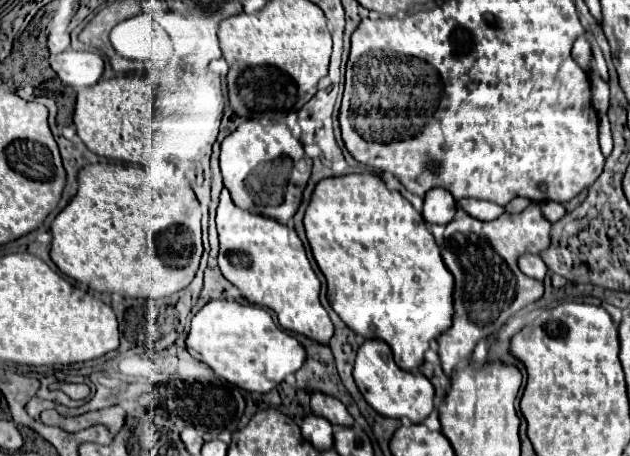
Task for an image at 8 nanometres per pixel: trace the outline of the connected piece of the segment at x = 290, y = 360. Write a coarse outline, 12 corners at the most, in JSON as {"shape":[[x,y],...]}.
{"shape":[[209,301],[187,351],[267,393],[307,357],[263,307]]}

